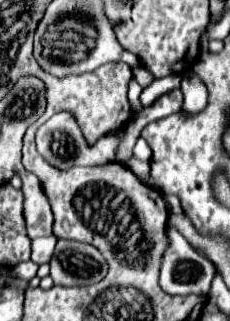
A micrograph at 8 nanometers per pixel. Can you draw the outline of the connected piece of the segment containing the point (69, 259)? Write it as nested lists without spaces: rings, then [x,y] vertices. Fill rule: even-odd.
[[[69,239],[57,241],[55,255],[51,259],[51,277],[55,285],[93,285],[107,275],[107,269],[107,259],[97,247]]]

